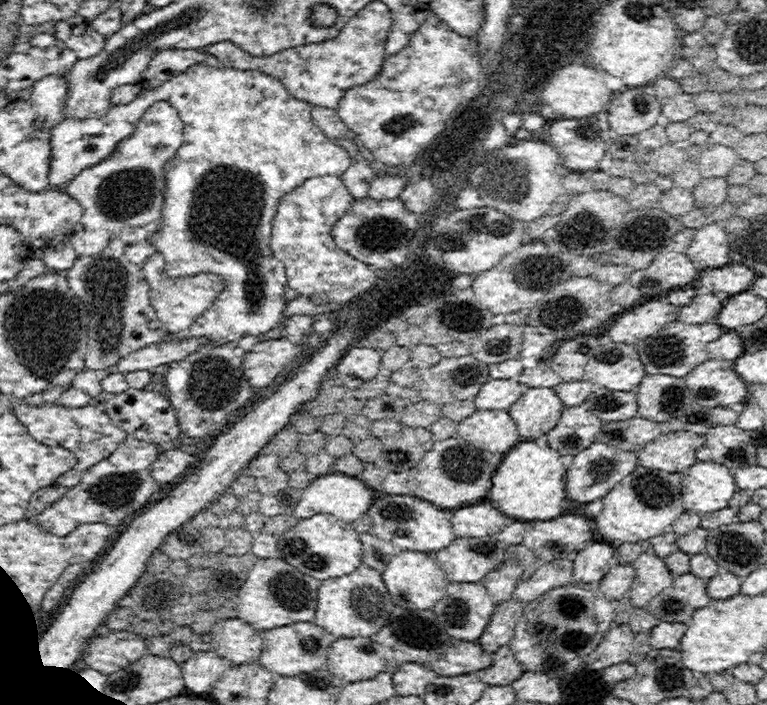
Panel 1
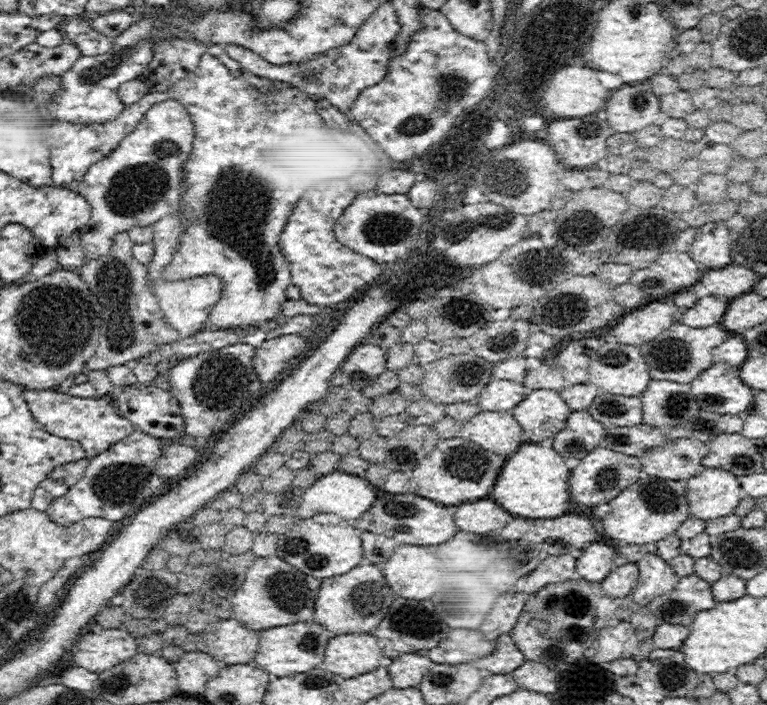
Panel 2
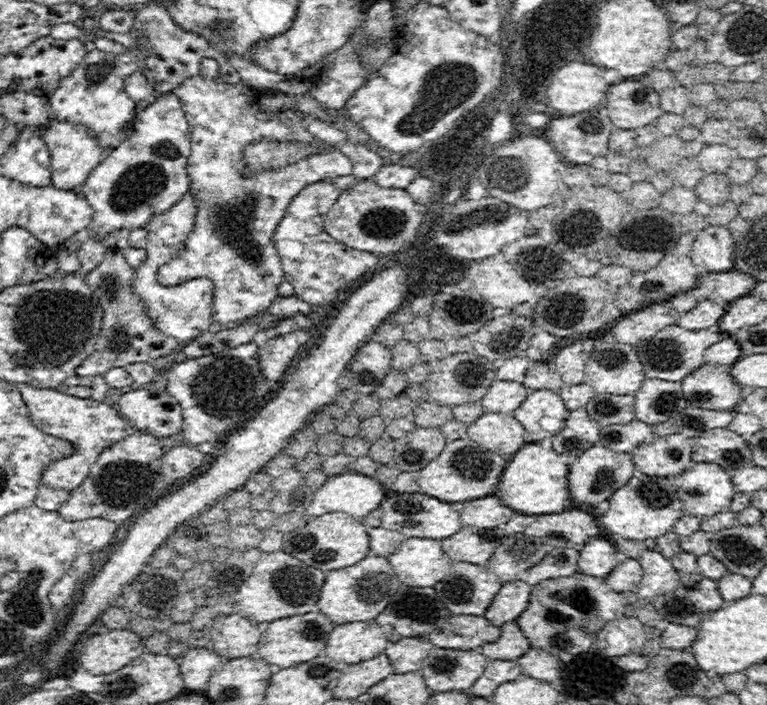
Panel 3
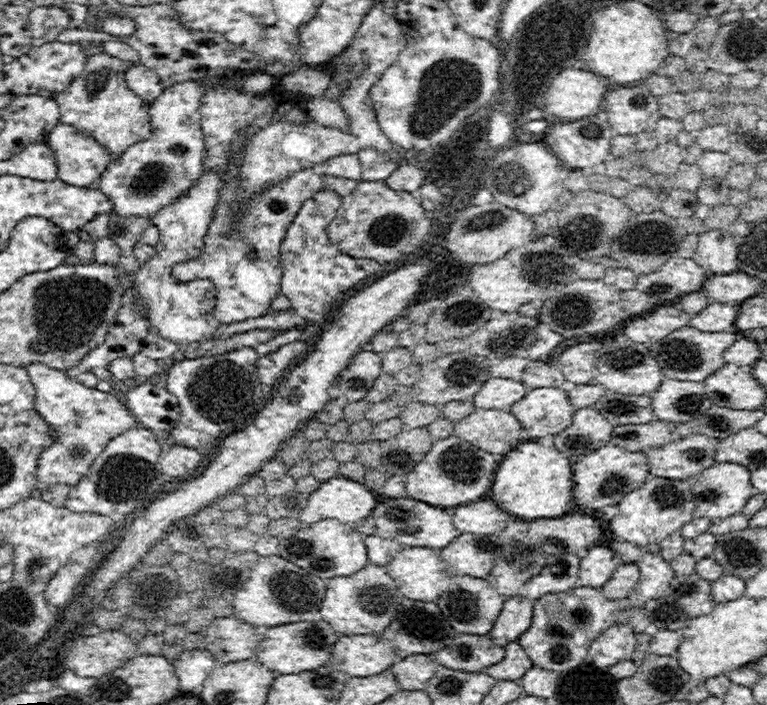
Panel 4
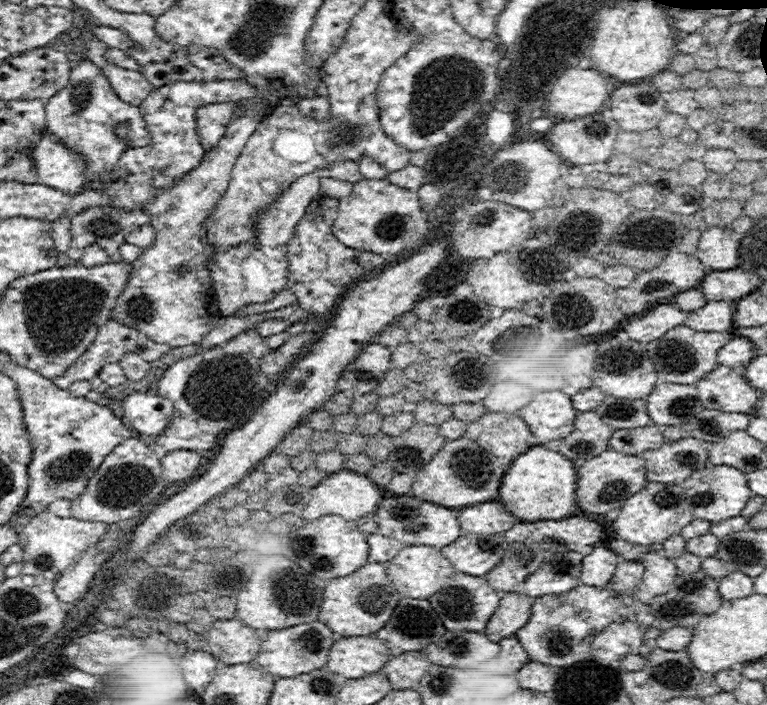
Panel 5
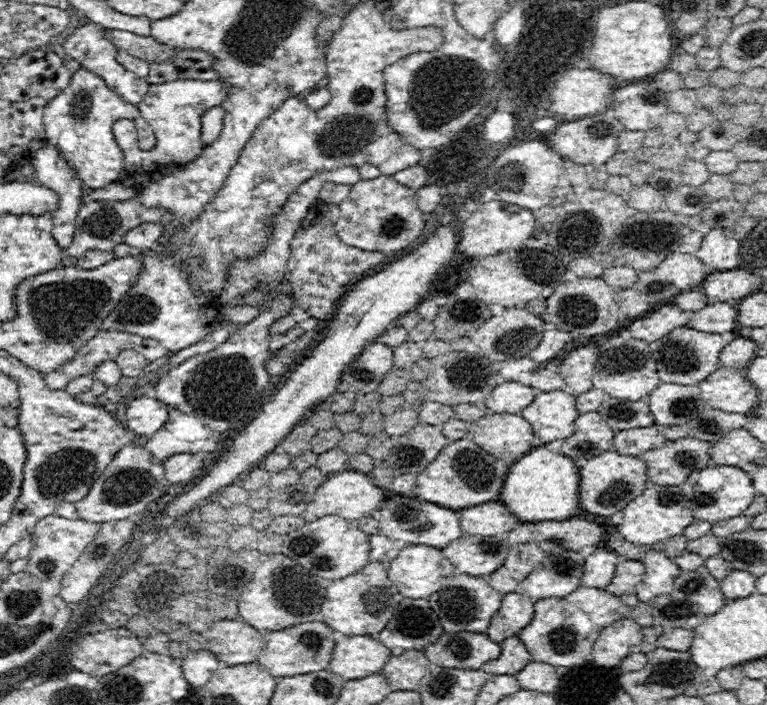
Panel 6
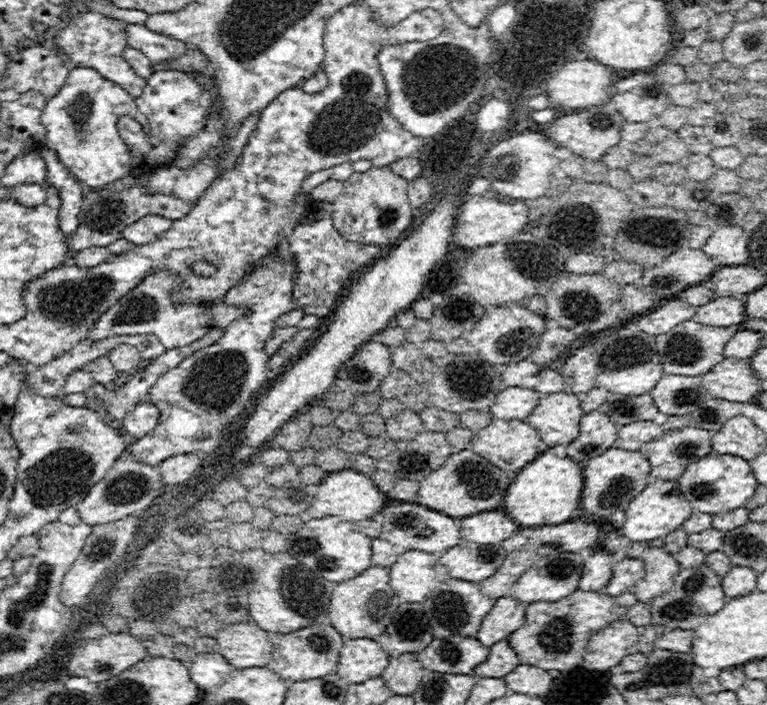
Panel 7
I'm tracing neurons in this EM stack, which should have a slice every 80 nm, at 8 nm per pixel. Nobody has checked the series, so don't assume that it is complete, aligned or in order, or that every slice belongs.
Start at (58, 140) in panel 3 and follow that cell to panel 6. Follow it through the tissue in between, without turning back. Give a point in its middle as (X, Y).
(53, 173)

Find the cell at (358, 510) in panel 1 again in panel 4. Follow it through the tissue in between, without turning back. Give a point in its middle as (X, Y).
(342, 499)

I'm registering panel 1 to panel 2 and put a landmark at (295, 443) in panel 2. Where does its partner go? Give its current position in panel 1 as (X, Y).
(291, 444)

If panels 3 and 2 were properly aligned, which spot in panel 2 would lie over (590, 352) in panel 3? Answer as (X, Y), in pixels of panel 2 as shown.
(595, 352)

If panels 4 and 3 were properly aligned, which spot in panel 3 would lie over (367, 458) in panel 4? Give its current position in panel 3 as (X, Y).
(381, 454)

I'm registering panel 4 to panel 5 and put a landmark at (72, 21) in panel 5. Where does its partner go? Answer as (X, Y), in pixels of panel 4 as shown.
(85, 17)

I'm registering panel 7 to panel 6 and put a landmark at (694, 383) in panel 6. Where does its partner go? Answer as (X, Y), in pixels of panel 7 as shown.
(696, 373)

